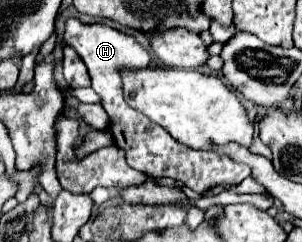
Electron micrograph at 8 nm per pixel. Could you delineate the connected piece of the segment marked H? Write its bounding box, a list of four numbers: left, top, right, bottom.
[64,18,250,192]

